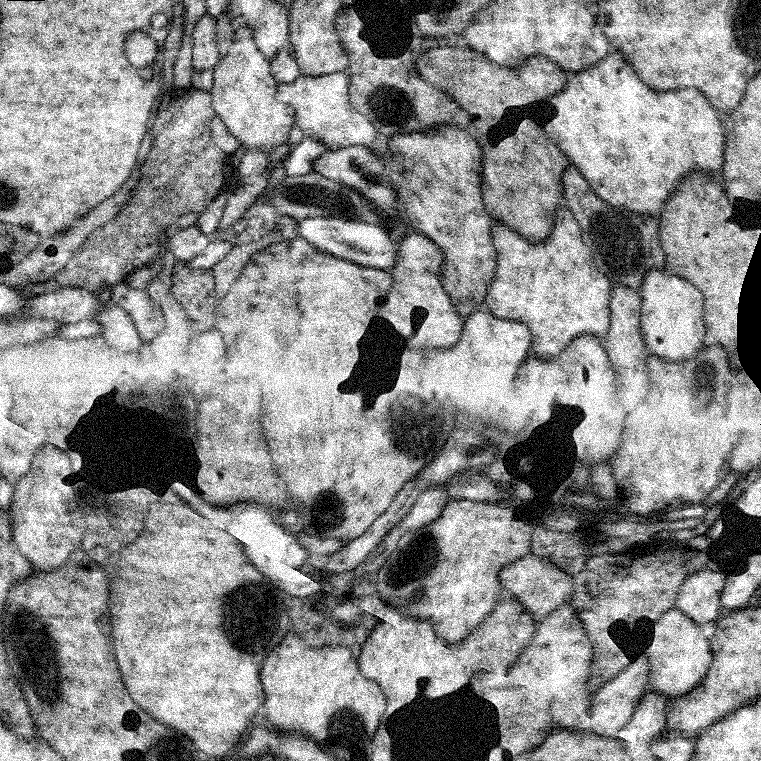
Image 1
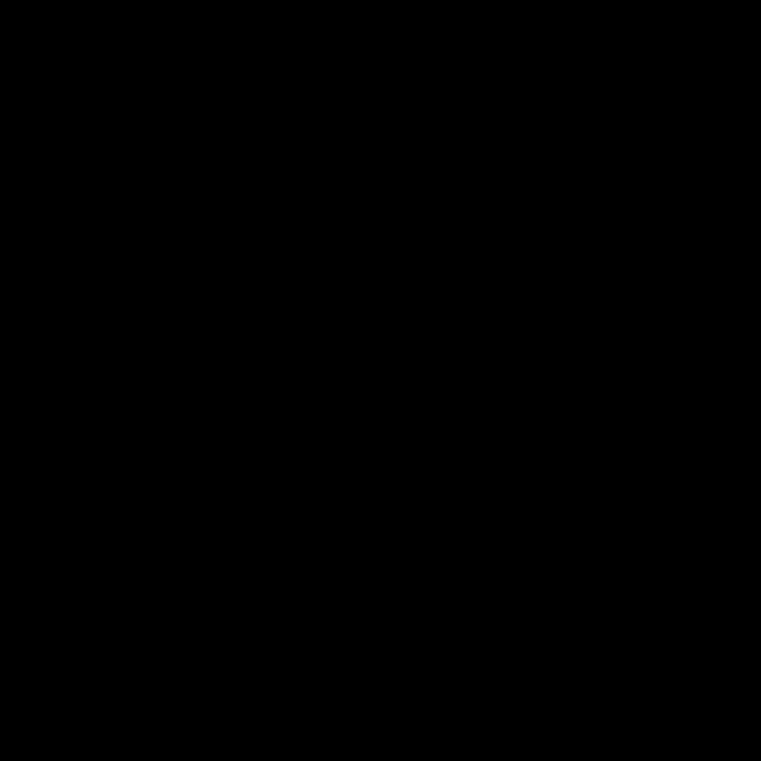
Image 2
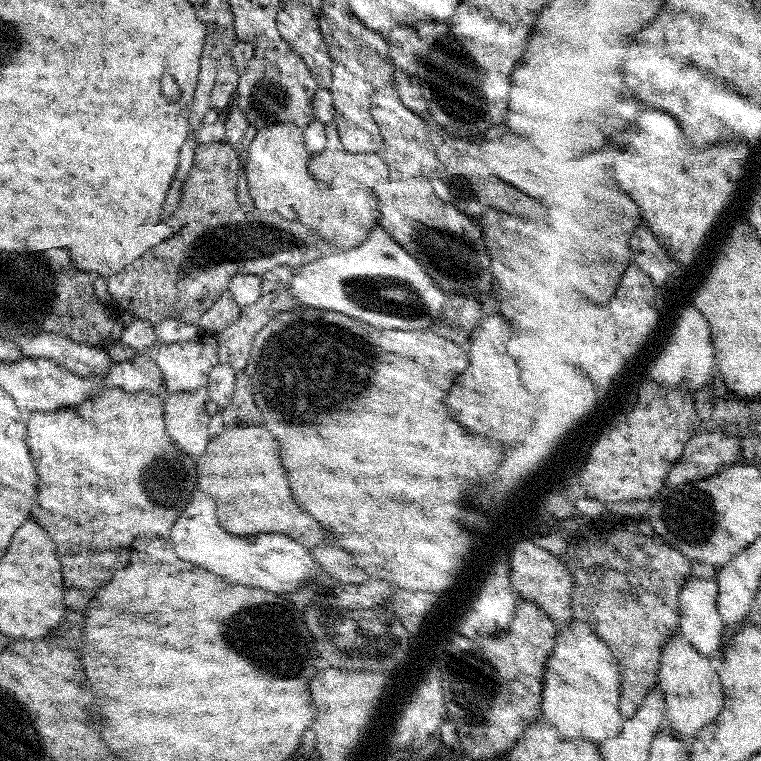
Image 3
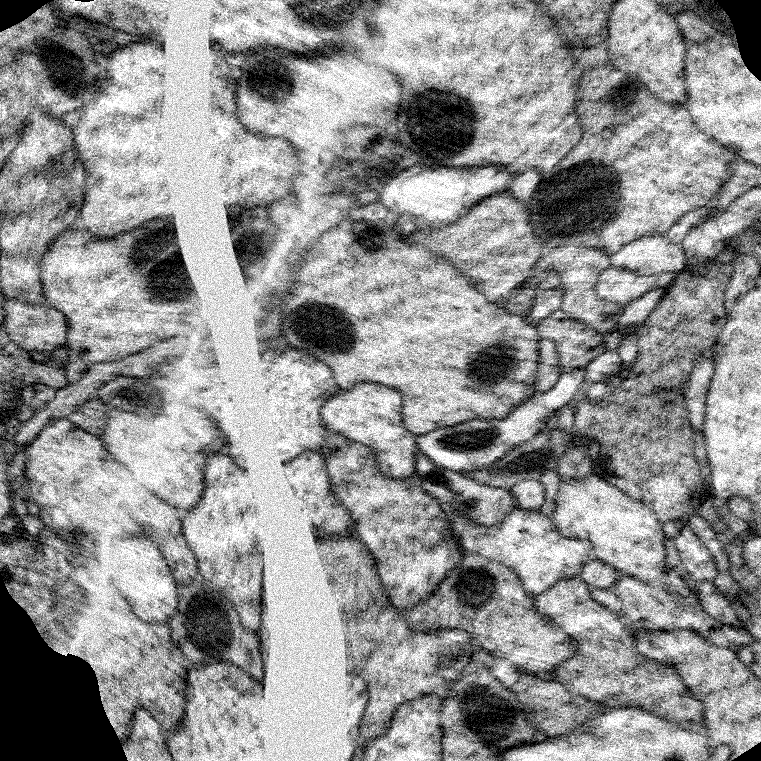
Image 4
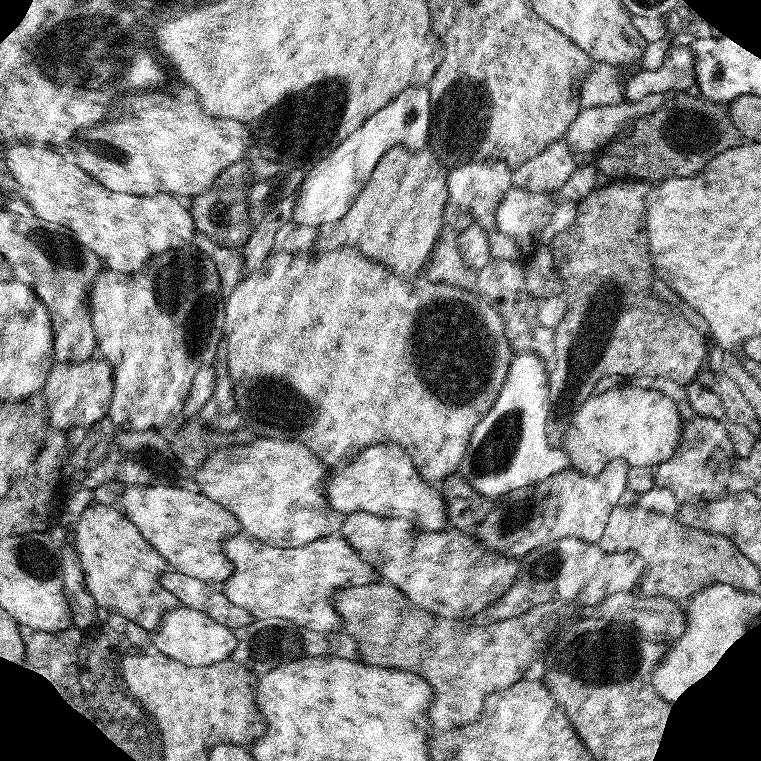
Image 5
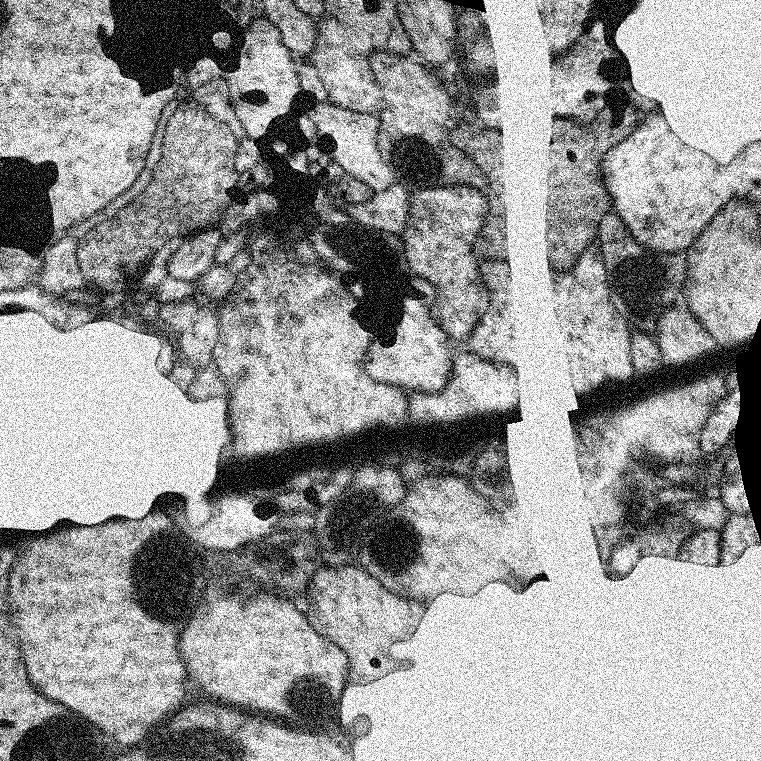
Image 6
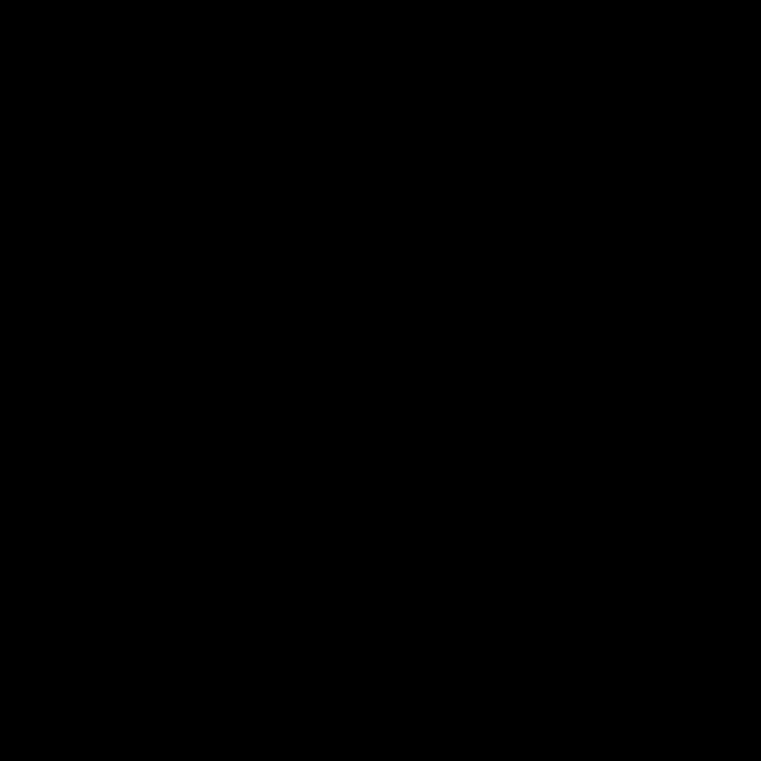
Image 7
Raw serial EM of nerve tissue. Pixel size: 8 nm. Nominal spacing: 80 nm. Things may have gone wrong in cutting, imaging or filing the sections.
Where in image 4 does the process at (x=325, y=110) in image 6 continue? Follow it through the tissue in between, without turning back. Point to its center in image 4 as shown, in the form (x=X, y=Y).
(x=529, y=541)

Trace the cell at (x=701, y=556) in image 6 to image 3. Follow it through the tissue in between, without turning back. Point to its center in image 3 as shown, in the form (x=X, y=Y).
(x=702, y=624)

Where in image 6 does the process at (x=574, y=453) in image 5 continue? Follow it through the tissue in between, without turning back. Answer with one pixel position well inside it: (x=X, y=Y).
(x=261, y=75)

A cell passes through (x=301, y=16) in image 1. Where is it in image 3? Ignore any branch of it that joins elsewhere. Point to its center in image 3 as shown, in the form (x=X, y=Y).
(x=358, y=59)

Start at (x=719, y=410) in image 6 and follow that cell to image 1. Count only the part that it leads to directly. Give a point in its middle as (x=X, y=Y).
(x=751, y=449)

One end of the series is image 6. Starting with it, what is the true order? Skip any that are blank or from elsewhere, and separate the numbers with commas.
6, 1, 4, 5, 3

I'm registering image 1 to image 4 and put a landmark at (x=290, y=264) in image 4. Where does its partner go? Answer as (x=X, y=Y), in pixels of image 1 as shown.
(x=400, y=513)

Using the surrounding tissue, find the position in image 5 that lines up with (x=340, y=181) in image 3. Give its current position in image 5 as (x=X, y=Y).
(x=589, y=488)

